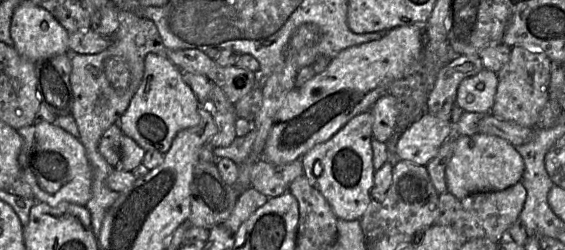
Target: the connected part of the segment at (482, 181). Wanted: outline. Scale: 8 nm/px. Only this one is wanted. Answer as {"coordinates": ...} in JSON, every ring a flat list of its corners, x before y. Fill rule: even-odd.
{"coordinates":[[482,133,455,136,452,156,446,166,447,190,460,200,476,192,494,192,519,183,524,161,515,147,504,139]]}

